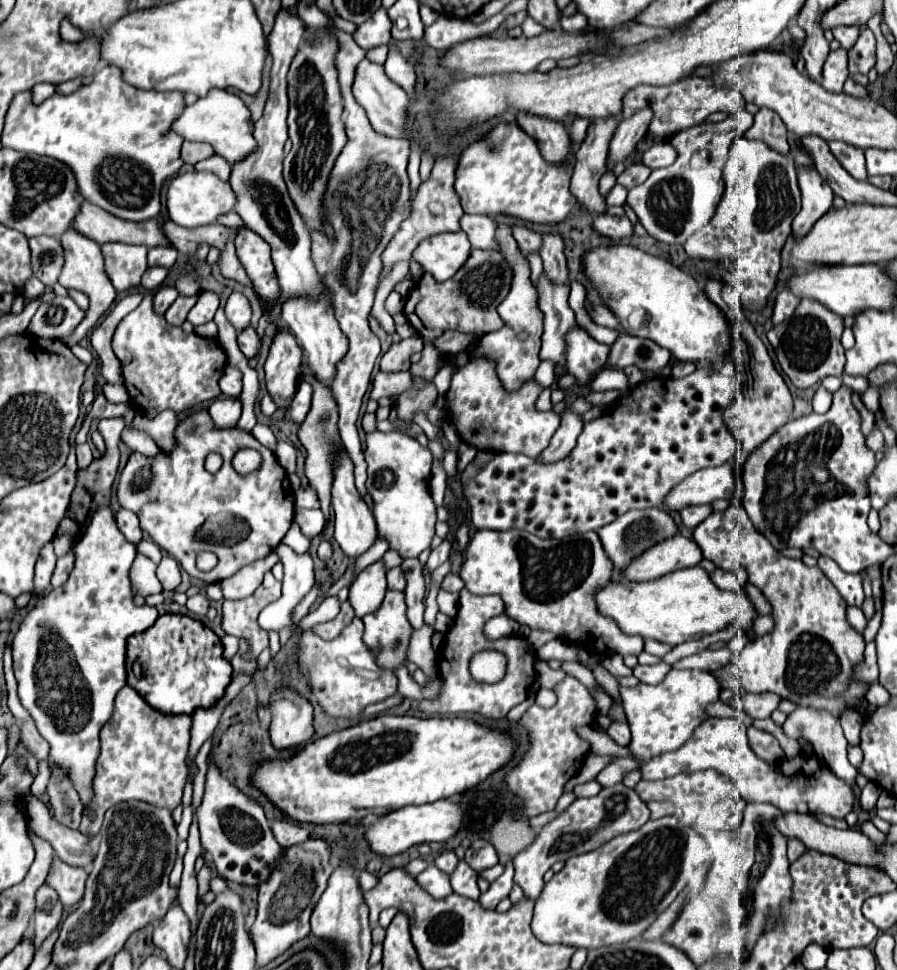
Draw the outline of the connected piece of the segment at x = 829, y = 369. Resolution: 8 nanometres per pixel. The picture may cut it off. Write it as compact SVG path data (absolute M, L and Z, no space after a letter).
M802 300L790 320L776 324L768 332L768 340L776 350L782 372L792 380L796 388L810 388L826 376L842 376L844 372L844 348L840 346L840 336L844 332L844 318L830 312L824 304L816 300Z

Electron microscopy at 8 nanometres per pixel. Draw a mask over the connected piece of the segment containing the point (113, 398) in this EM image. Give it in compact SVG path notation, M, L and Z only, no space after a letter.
M104 384L102 392L104 392L104 396L106 396L108 402L114 402L114 404L118 404L118 402L126 404L126 402L130 402L126 386L108 386L108 384Z

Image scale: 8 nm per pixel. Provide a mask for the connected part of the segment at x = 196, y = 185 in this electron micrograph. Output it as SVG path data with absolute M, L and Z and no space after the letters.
M212 172L178 174L176 178L172 178L168 194L166 194L168 218L184 228L198 228L198 226L214 224L218 216L232 212L234 204L236 204L236 196L234 196L234 190L230 188L230 182L220 180Z

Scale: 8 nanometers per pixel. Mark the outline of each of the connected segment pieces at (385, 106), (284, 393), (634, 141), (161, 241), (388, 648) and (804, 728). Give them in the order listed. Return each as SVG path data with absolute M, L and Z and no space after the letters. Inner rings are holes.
M362 60L362 64L358 64L358 68L356 68L356 80L354 80L352 90L354 90L354 96L360 102L360 106L366 110L372 128L378 134L384 134L390 138L408 138L410 118L406 116L406 108L408 108L410 100L408 100L408 94L386 76L384 66Z
M286 328L276 330L264 370L266 370L266 388L280 408L288 406L294 398L300 376L300 360L302 360L302 346L298 344L298 340Z
M644 108L636 112L632 118L622 118L616 134L610 142L610 154L608 154L608 172L614 170L616 164L624 162L638 146L638 142L646 136L646 128L652 120L652 110Z
M84 202L78 216L72 222L72 228L82 232L84 236L90 236L98 244L124 242L156 248L156 246L170 246L170 242L166 242L164 236L166 232L162 232L162 224L164 224L162 218L146 222L126 222L98 208L96 204Z
M388 590L382 606L380 606L376 612L366 614L362 620L364 620L364 626L366 626L364 642L368 644L368 648L374 648L378 666L380 666L380 668L386 668L386 670L390 670L390 672L396 672L398 668L408 666L408 662L410 662L410 660L408 660L408 648L410 648L410 636L412 636L414 628L412 628L410 622L406 620L404 592Z
M796 708L788 720L784 722L784 732L792 738L798 738L798 736L806 736L810 738L810 742L814 744L814 748L818 750L818 756L820 760L842 780L848 780L848 784L860 792L860 788L856 786L856 768L850 764L848 756L846 756L846 748L848 748L848 742L844 738L844 732L842 726L840 726L840 720L830 716L828 712L822 712L822 710L814 710L814 708ZM826 756L832 756L832 762L826 762Z

